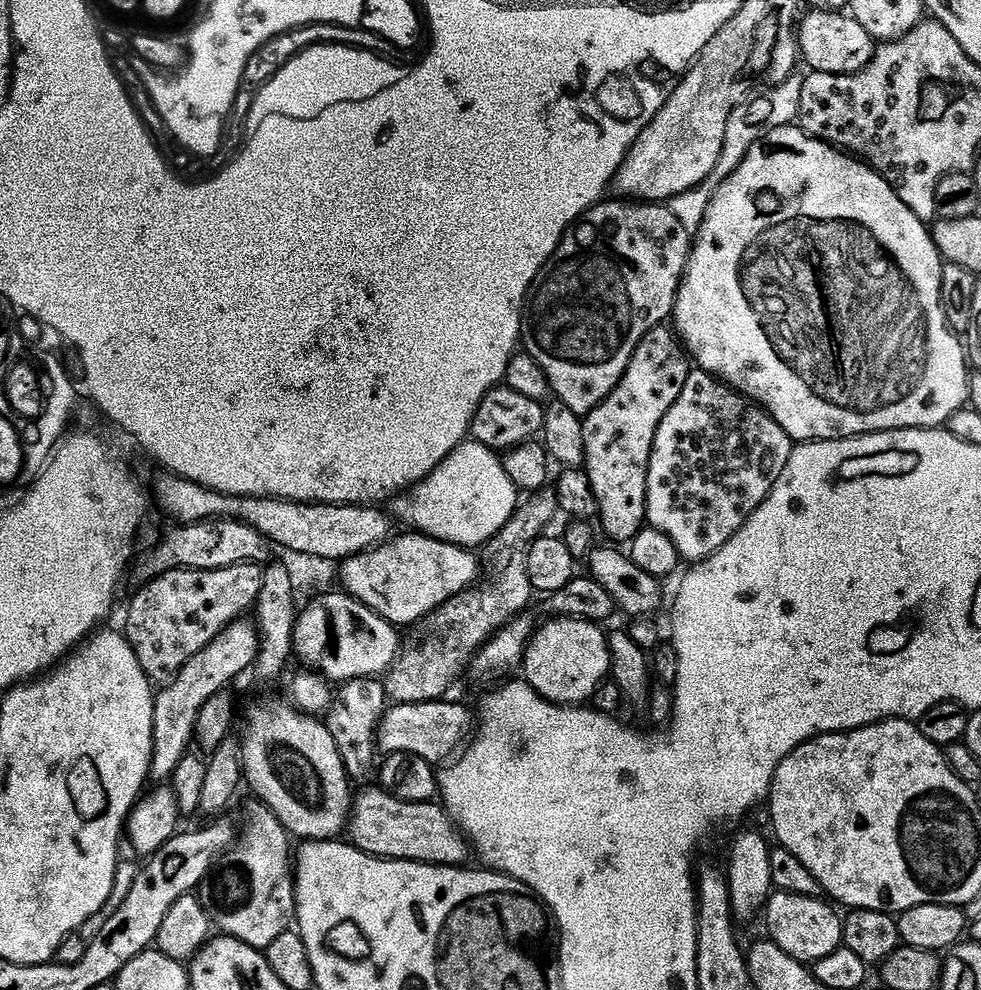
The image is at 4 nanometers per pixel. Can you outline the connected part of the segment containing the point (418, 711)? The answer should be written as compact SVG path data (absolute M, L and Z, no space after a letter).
M451 700L430 703L391 705L383 716L377 729L376 744L381 755L406 753L420 757L433 766L451 759L452 752L476 724L475 715L462 704Z

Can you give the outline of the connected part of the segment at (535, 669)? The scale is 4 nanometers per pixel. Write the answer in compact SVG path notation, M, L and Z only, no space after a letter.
M552 618L549 624L541 623L532 633L528 641L528 648L524 651L524 663L522 665L523 679L530 687L552 704L565 706L584 706L588 699L600 688L600 683L610 676L612 659L608 653L608 636L603 632L599 623L590 620L570 620L567 618Z

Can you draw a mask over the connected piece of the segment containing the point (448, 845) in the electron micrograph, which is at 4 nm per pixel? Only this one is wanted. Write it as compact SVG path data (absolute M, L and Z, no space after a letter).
M376 786L355 793L346 836L359 852L378 856L381 860L413 860L419 864L460 866L467 861L464 859L468 852L470 856L468 841L439 803L400 801Z

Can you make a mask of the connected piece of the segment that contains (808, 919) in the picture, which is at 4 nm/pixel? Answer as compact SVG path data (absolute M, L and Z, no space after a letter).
M773 891L772 897L768 899L768 904L762 909L762 920L764 916L765 922L768 923L767 935L775 942L775 944L778 945L778 947L780 947L780 949L783 950L783 952L790 954L790 958L794 958L795 960L799 960L801 962L815 962L817 960L821 960L822 958L826 958L826 954L834 954L834 950L838 950L843 945L844 922L841 913L836 913L835 910L837 911L837 909L833 907L831 903L828 903L829 905L823 904L822 901L823 899L814 896L799 896L798 894L786 894L785 892Z

